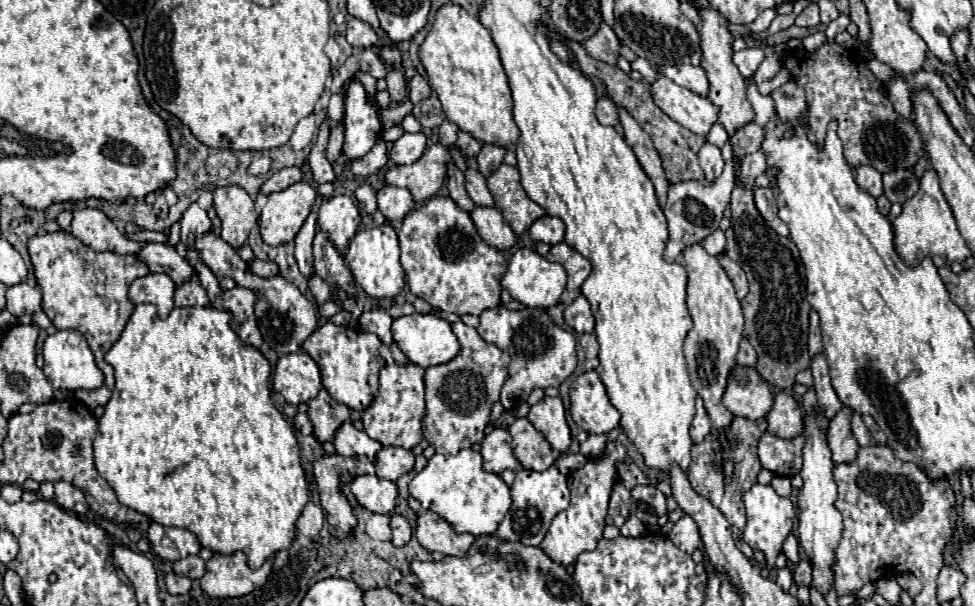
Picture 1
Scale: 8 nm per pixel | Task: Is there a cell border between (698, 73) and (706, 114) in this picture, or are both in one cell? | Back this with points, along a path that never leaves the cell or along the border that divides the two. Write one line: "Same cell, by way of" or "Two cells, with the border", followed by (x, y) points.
Two cells, with the border (660, 74), (676, 82), (678, 86), (691, 90), (694, 94), (707, 97)

